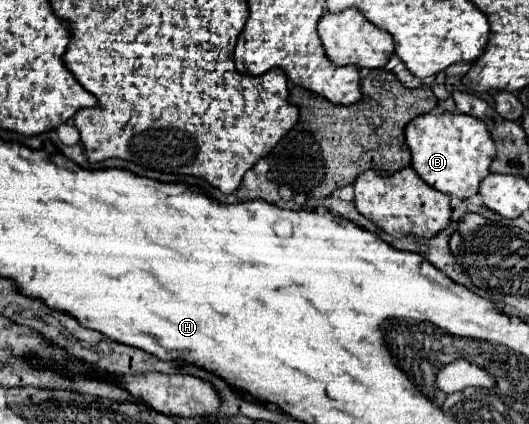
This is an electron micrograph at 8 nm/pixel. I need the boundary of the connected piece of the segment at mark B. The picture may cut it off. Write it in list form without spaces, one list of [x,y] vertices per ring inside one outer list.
[[[453,112],[413,118],[405,128],[405,142],[413,154],[411,166],[415,172],[435,190],[463,200],[477,194],[479,182],[489,174],[489,166],[497,154],[497,146],[491,142],[483,120]]]

